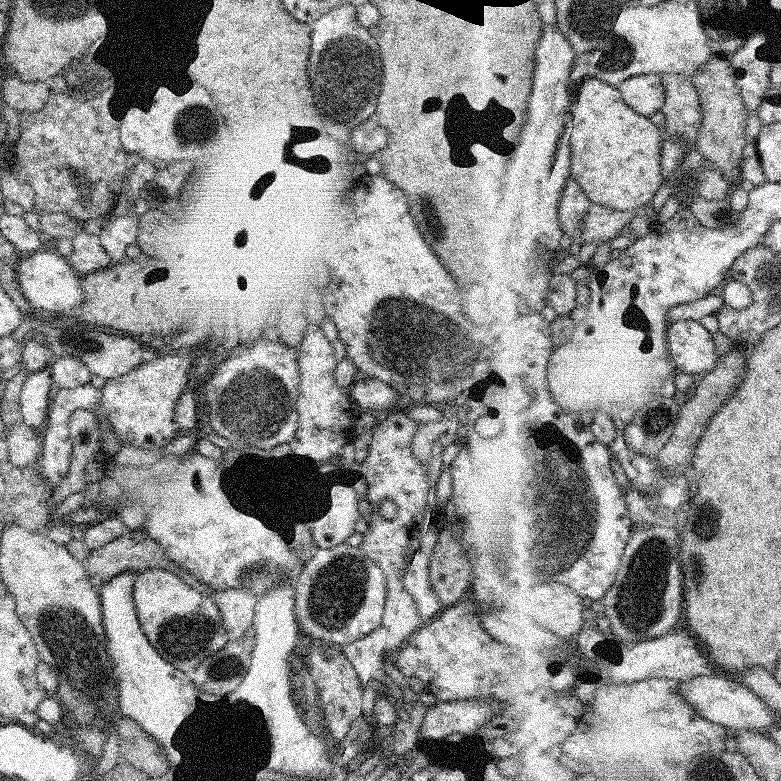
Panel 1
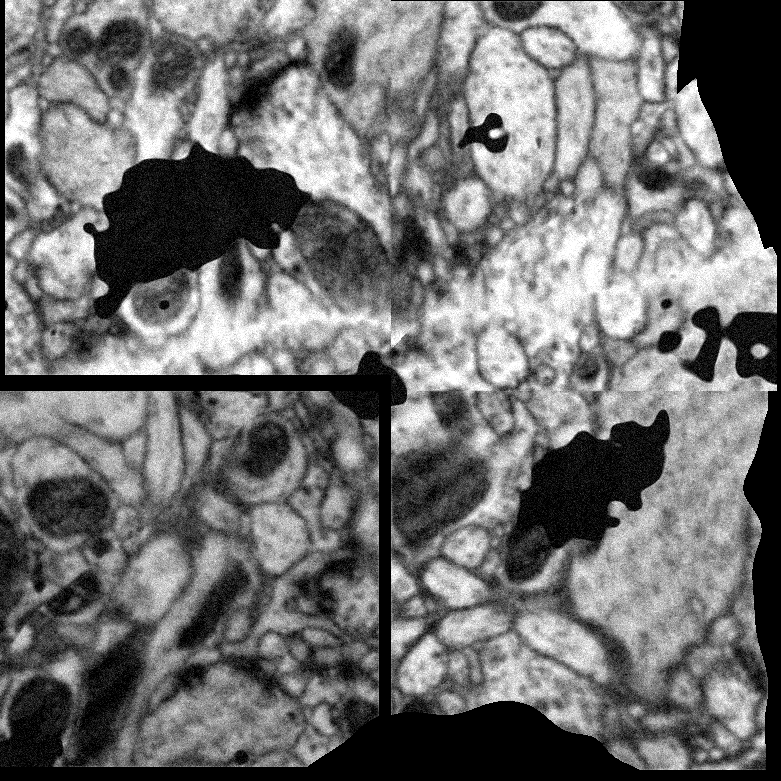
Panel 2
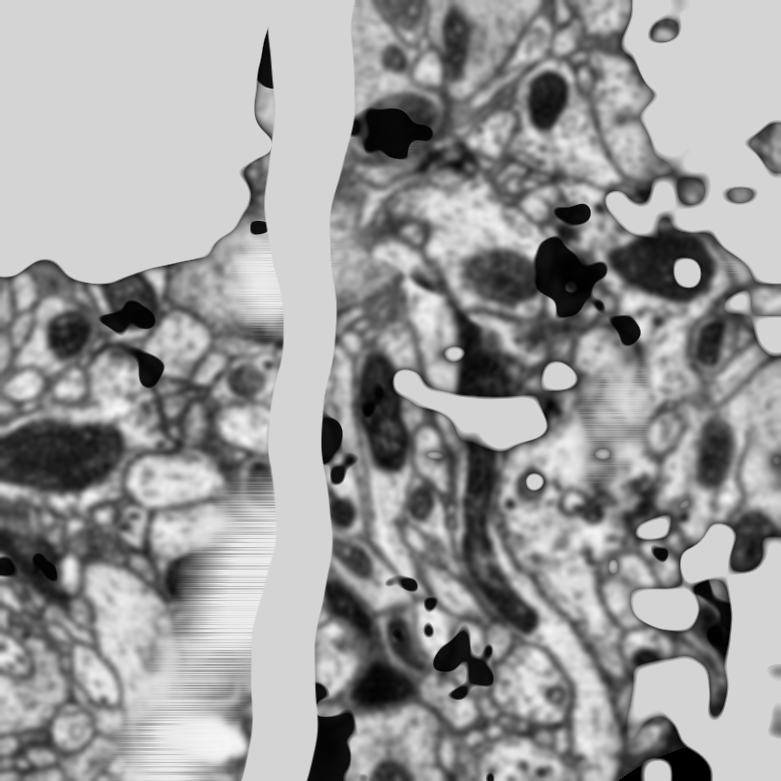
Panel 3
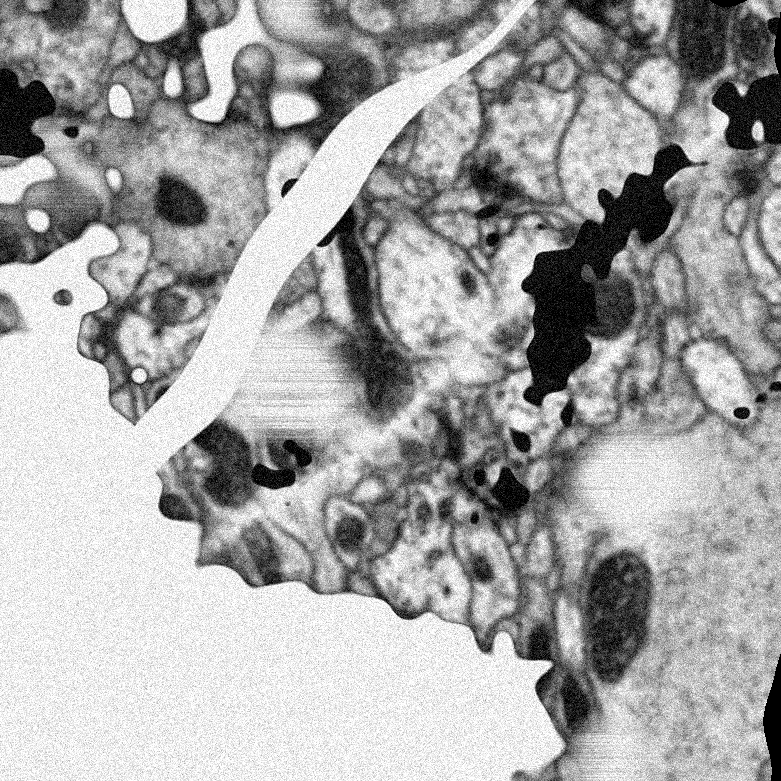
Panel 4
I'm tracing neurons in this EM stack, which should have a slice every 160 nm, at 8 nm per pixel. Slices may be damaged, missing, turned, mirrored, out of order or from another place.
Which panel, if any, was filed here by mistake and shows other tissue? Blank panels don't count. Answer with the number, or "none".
none

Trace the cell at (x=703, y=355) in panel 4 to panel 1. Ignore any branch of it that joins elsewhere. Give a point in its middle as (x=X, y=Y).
(x=691, y=348)

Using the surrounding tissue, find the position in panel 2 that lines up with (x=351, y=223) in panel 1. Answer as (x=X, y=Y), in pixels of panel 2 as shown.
(x=266, y=104)

